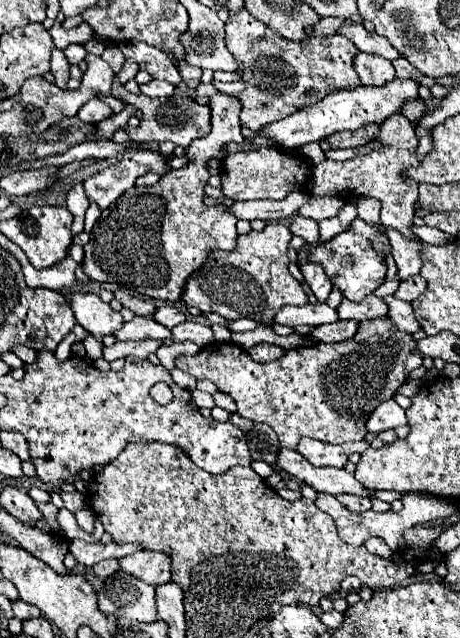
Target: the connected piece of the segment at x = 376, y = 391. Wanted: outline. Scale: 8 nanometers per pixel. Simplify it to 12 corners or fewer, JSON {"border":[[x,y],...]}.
{"border":[[385,315],[353,339],[257,363],[211,343],[177,367],[239,415],[301,437],[363,441],[421,365]]}

